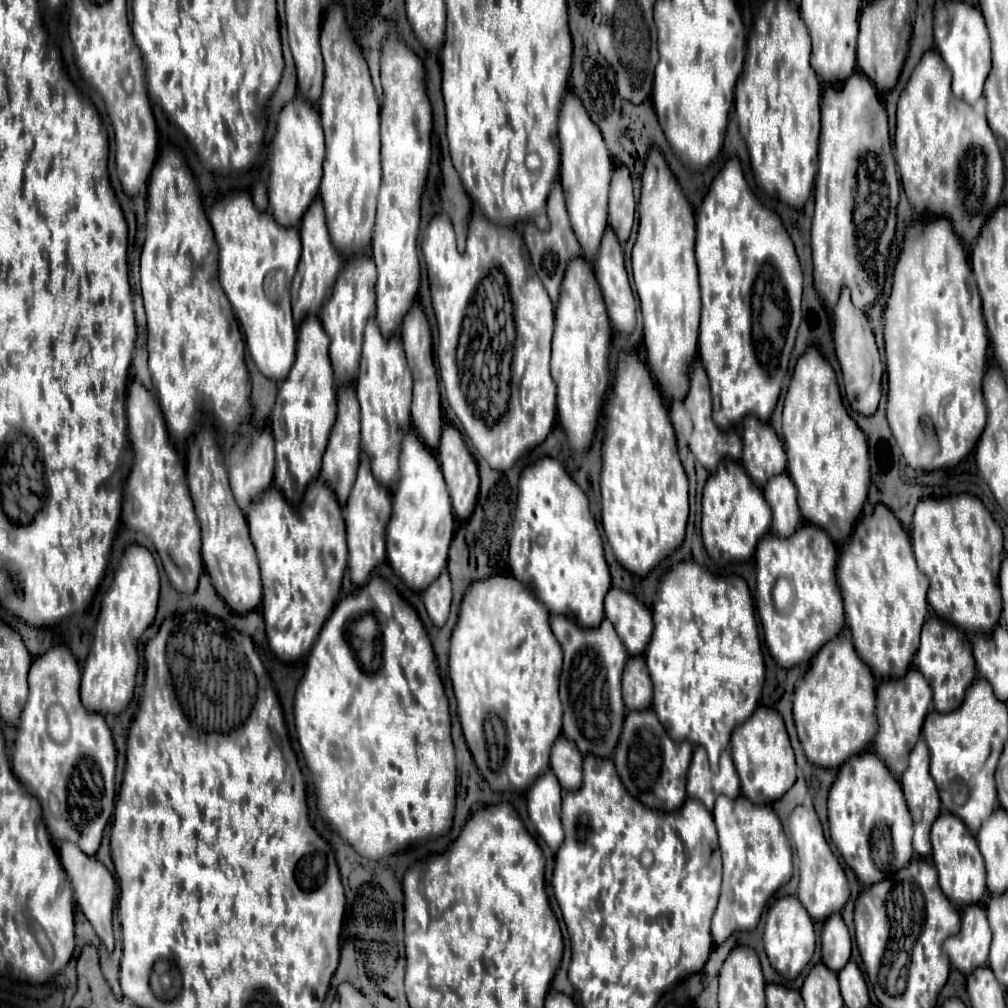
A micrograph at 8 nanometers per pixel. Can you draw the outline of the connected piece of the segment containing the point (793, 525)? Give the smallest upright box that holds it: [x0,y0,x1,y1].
[763,473,801,539]

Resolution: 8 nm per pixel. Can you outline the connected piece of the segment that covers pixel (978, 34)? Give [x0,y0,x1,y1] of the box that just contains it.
[935,1,991,105]

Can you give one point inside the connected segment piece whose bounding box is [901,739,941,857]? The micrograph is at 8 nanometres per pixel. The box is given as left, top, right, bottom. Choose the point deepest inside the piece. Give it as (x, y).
(921, 796)

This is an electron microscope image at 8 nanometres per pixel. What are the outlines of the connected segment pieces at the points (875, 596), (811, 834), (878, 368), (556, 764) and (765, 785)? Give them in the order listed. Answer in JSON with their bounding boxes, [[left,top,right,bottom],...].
[[837,505,929,679],[789,807,851,923],[831,289,883,417],[551,735,583,791],[731,707,795,803]]

